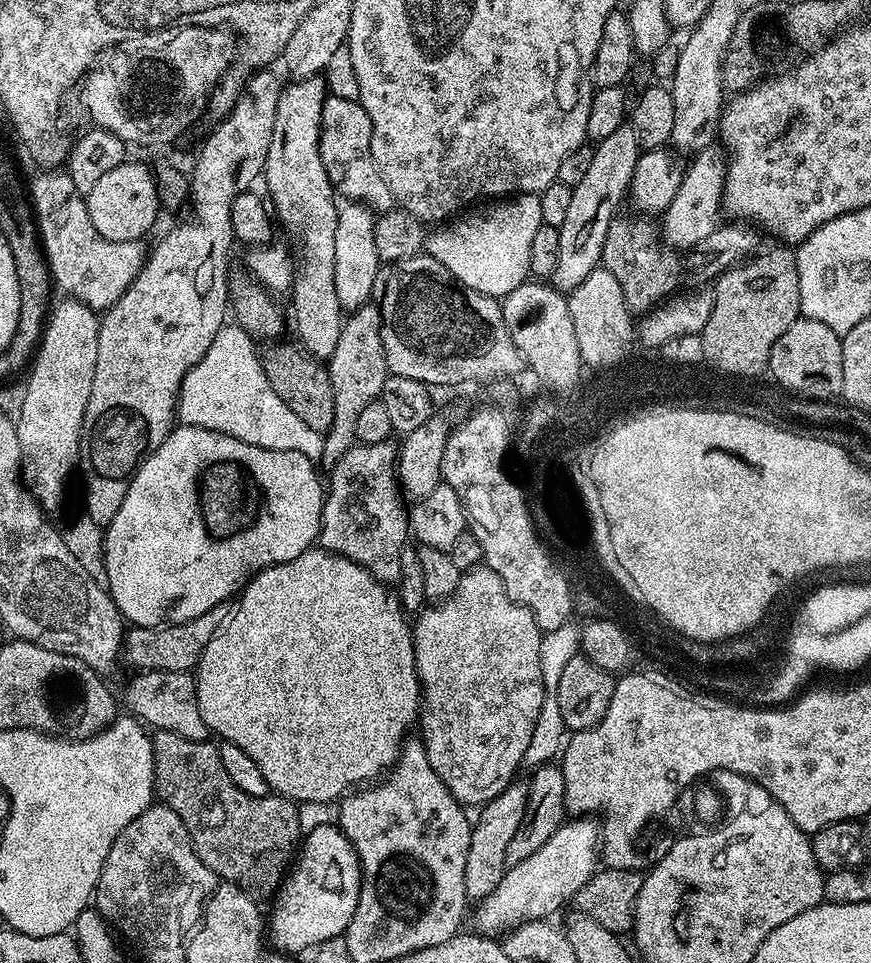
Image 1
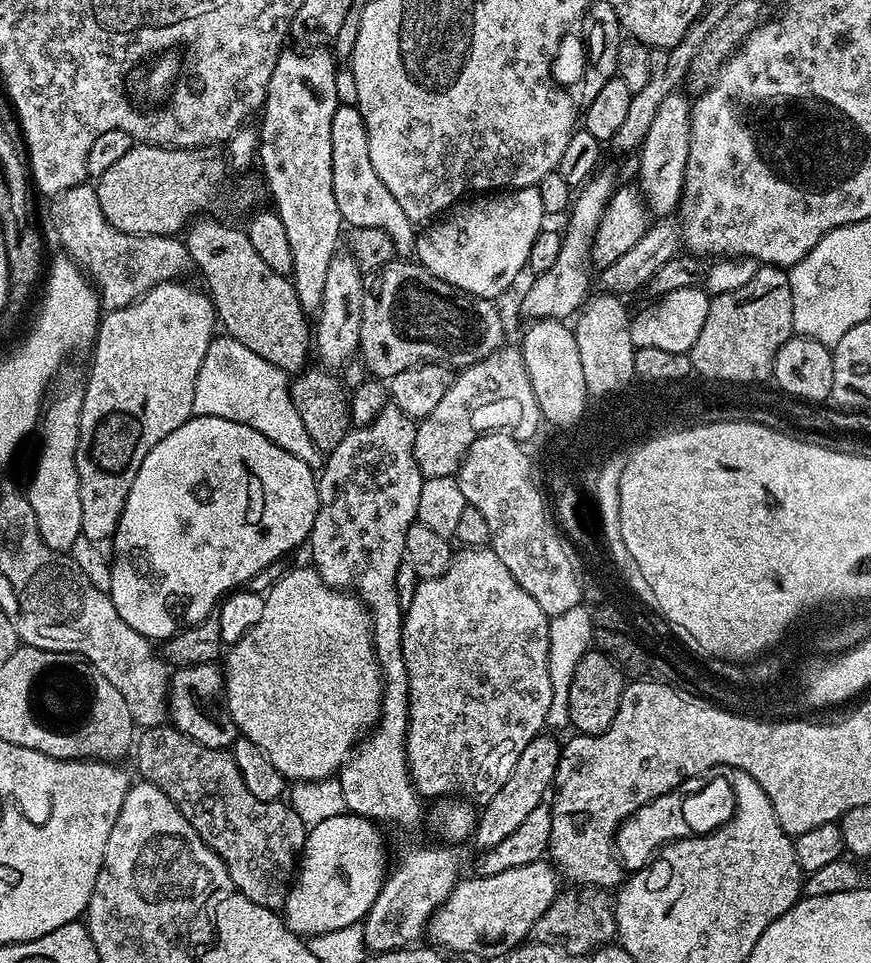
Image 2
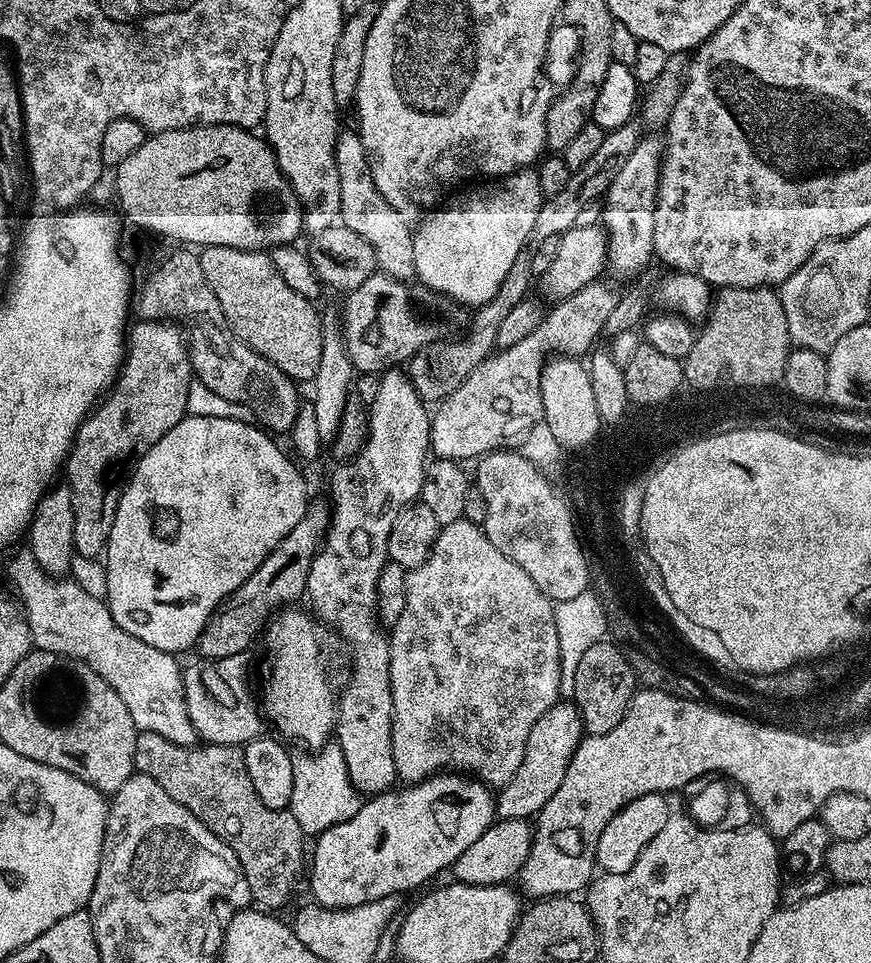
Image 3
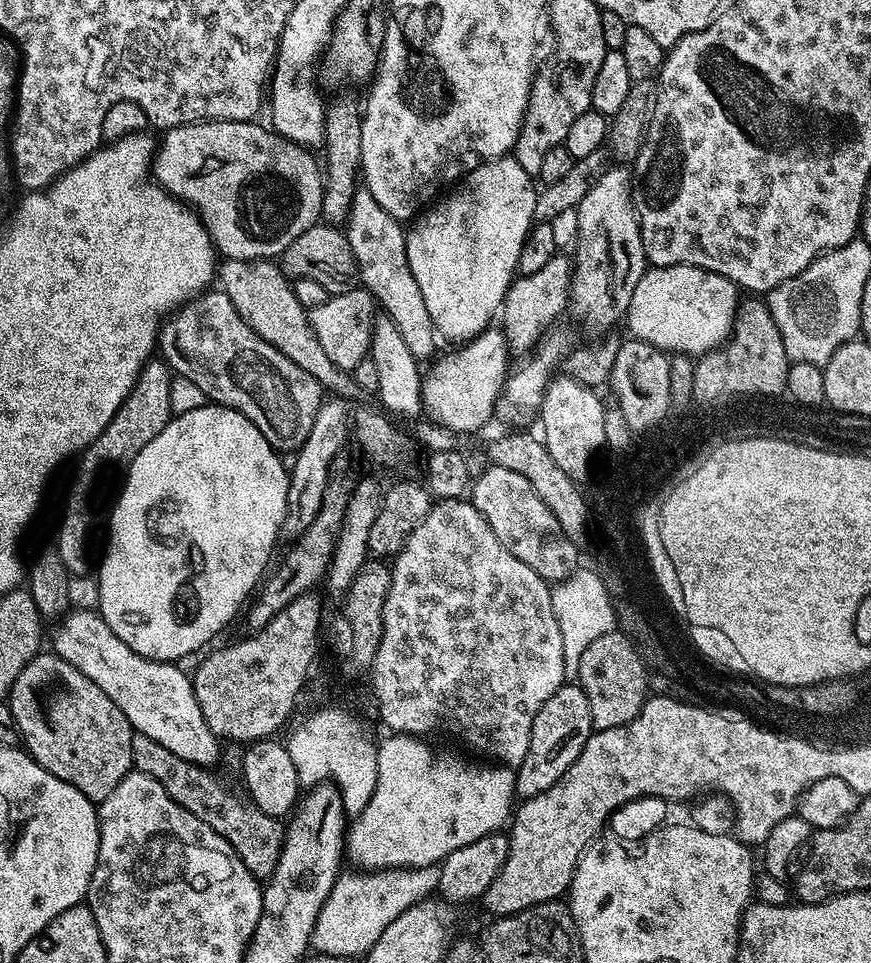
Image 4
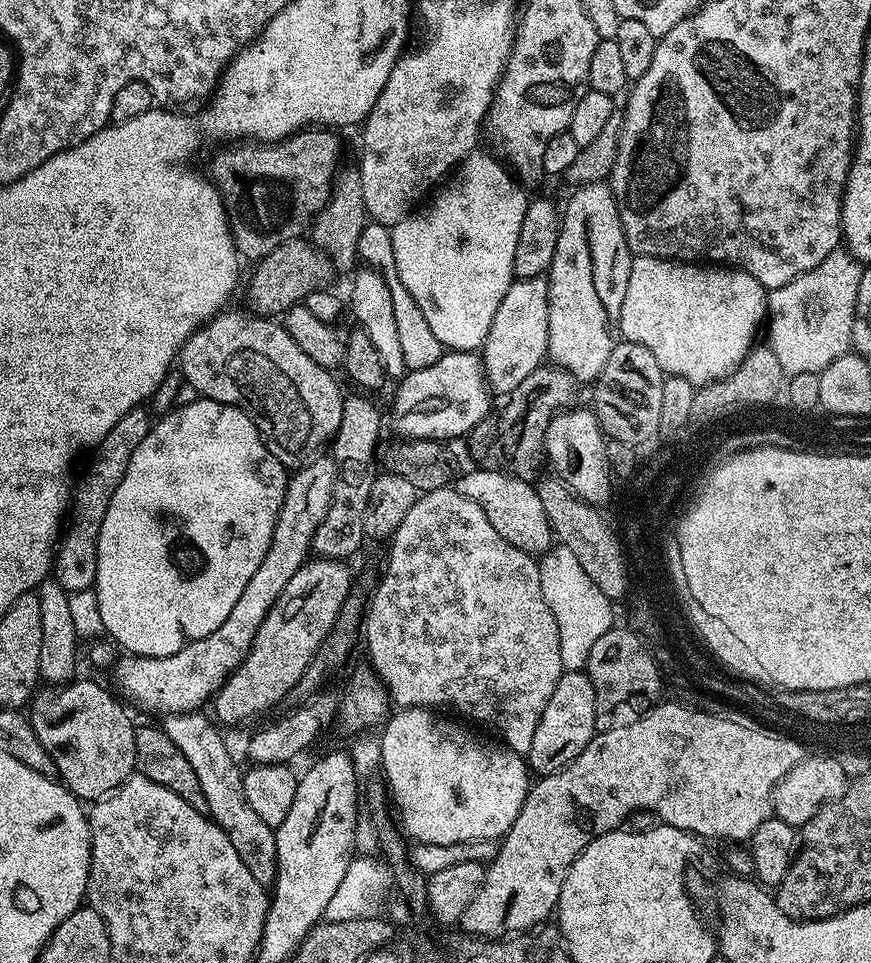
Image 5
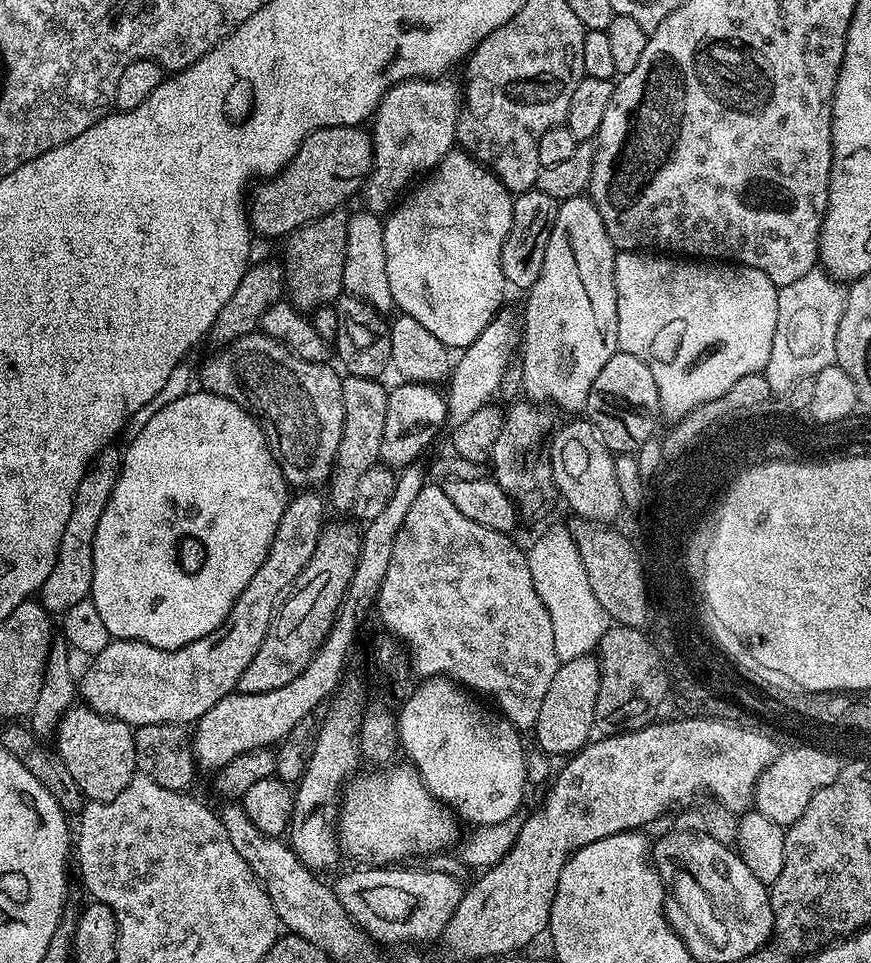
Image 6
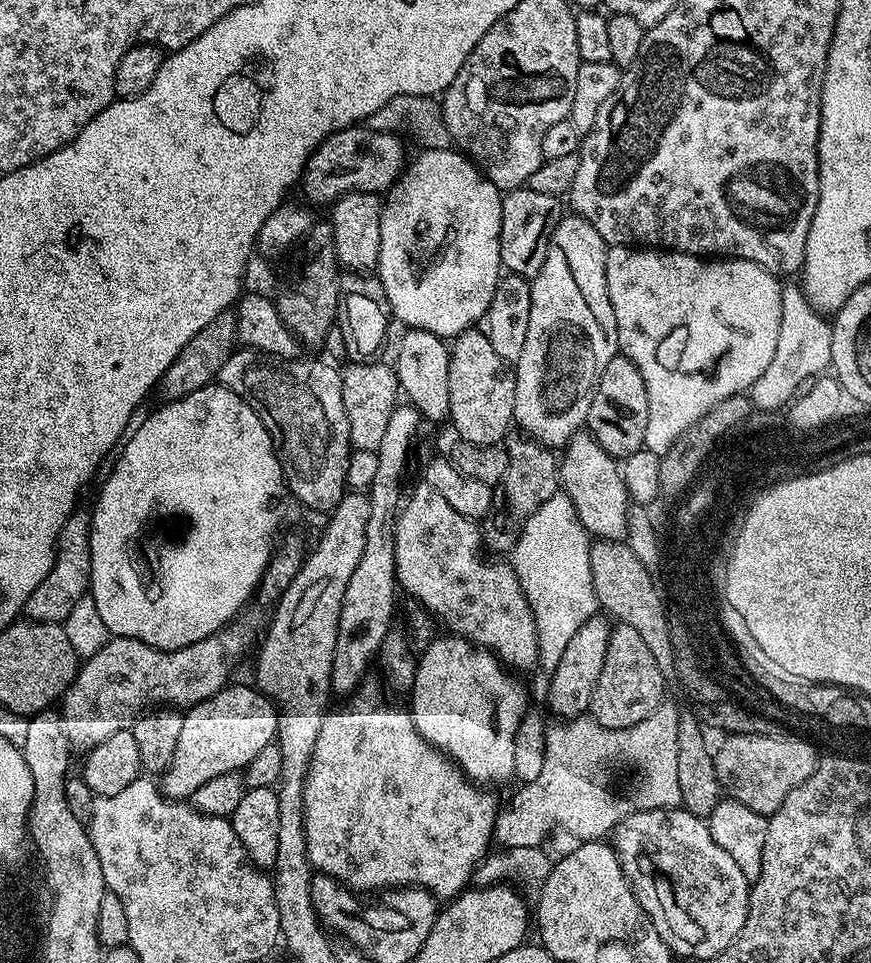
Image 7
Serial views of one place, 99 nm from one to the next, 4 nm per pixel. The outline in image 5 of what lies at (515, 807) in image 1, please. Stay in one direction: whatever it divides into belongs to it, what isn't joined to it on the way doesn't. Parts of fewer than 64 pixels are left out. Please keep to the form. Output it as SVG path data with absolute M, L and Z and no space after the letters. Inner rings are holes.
M565 670L558 678L558 686L554 686L554 694L550 694L550 702L546 702L546 710L542 710L542 718L534 730L534 742L530 742L530 750L526 753L526 763L537 777L554 774L559 768L564 768L574 758L578 758L578 754L586 750L586 746L596 737L596 733L596 699L588 673L584 670Z

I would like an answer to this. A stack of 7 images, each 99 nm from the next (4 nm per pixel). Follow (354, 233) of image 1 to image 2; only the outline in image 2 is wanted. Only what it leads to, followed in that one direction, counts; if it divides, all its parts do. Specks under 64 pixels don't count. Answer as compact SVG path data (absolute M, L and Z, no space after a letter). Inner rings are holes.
M338 254L330 262L326 274L326 287L322 294L322 306L314 324L314 348L320 351L319 363L328 370L340 370L353 363L360 351L362 310L364 309L364 276L359 262L351 254Z

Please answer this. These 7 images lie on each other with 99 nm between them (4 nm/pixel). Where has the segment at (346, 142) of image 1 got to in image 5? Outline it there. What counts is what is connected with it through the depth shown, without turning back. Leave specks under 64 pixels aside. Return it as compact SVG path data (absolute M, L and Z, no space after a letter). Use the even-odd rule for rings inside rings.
M368 222L358 238L357 257L367 267L373 270L383 270L384 280L390 286L390 302L394 302L394 323L398 329L398 339L402 349L402 358L406 358L406 369L422 370L426 366L434 366L438 358L444 355L446 349L442 342L430 330L430 322L426 322L426 314L418 308L418 302L410 296L410 290L402 286L402 282L396 277L394 268L394 242L392 230L384 224Z

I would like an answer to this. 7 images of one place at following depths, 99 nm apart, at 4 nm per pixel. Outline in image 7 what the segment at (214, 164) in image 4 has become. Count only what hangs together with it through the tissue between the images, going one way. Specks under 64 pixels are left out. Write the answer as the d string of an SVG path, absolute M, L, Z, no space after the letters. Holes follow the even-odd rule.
M353 126L330 134L313 150L312 157L308 159L308 165L304 167L302 189L304 188L305 198L313 200L316 204L328 206L340 196L351 192L387 193L388 189L400 179L400 174L406 167L404 144L398 137L400 136L395 131L379 132L371 126Z

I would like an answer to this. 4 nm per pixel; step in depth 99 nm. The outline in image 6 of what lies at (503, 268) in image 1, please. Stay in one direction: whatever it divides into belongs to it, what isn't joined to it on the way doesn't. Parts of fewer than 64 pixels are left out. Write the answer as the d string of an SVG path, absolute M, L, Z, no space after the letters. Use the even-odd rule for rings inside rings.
M453 150L447 158L435 169L431 174L425 175L397 203L391 212L387 213L384 220L384 237L386 238L386 274L390 278L390 294L392 295L393 305L403 315L414 318L417 322L422 322L422 326L426 326L426 330L430 330L430 334L434 334L434 338L438 338L438 342L442 342L450 350L463 350L469 348L474 342L474 338L478 338L478 334L482 334L482 330L486 330L486 326L492 321L497 312L492 308L492 304L505 303L504 288L506 289L506 281L502 274L502 246L506 242L506 234L510 234L510 222L512 221L512 201L513 193L506 190L506 186L502 186L502 182L488 171L483 164L469 156L463 150Z

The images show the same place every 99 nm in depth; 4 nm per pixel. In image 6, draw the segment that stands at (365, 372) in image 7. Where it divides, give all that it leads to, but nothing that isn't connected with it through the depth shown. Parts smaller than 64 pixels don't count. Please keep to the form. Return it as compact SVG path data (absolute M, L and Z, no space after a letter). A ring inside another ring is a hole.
M345 375L341 379L340 385L342 386L342 410L344 411L344 425L342 426L342 442L338 442L338 450L336 451L336 463L332 466L332 474L330 477L330 485L332 484L332 500L330 496L330 504L337 508L340 512L346 514L352 512L354 506L354 498L358 498L358 482L362 482L362 474L366 474L366 470L370 470L370 466L374 466L380 460L380 451L382 450L382 429L386 427L386 402L388 401L389 389L383 388L380 385L379 379L371 380L370 378L362 378L361 376Z

